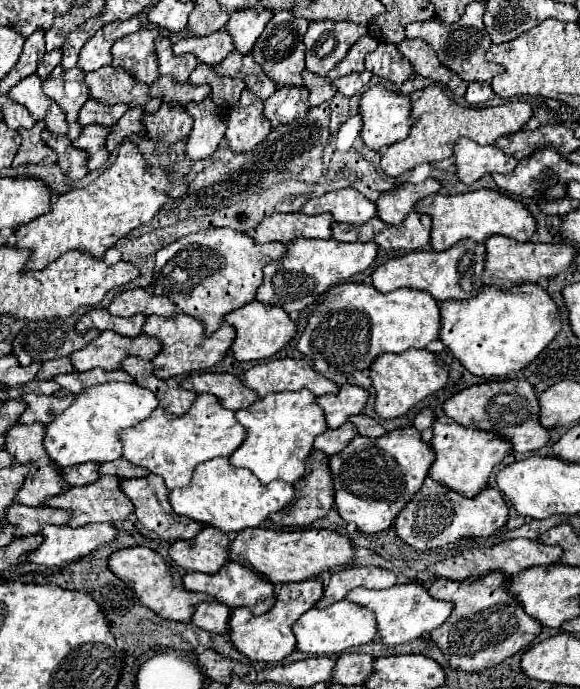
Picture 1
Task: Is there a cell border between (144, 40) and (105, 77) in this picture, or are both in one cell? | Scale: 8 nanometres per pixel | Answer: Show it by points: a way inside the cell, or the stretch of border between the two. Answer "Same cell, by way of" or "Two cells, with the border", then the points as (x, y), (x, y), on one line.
Two cells, with the border (111, 65), (112, 68), (119, 68), (131, 73), (138, 82), (143, 82), (150, 87)

